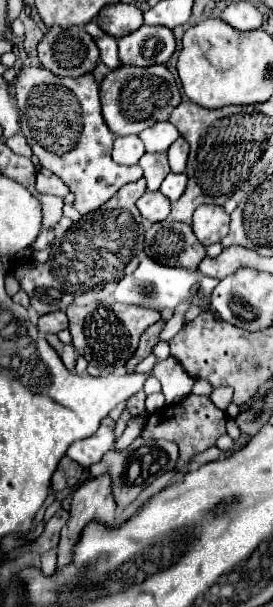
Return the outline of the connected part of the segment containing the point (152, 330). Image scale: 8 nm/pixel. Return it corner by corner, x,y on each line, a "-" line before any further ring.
160,319
158,323
154,323
154,325
150,325
144,333
142,333
142,337
140,337
140,345
138,345
138,349
136,349
136,353
134,353
134,357
128,361
128,371
134,371
134,367
136,367
136,363
140,363
148,353
152,353
152,349
154,349
154,345
160,341
158,339
158,335
160,335
160,331
164,329
164,319

